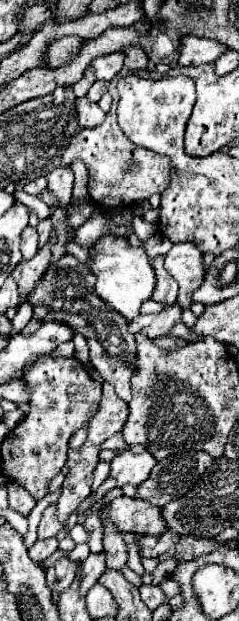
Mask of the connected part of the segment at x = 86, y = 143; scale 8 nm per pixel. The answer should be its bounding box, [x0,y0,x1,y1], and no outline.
[62,73,170,208]

